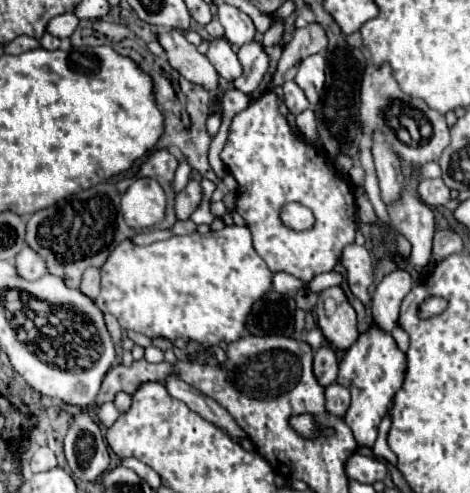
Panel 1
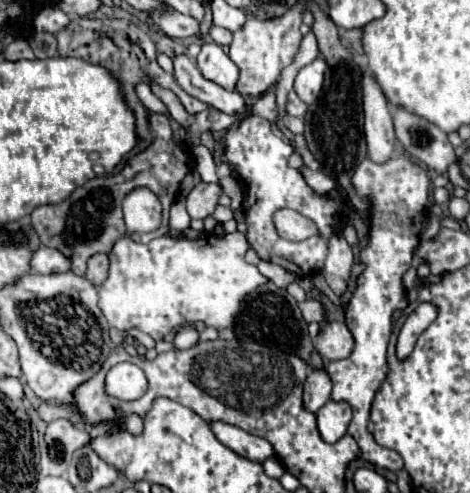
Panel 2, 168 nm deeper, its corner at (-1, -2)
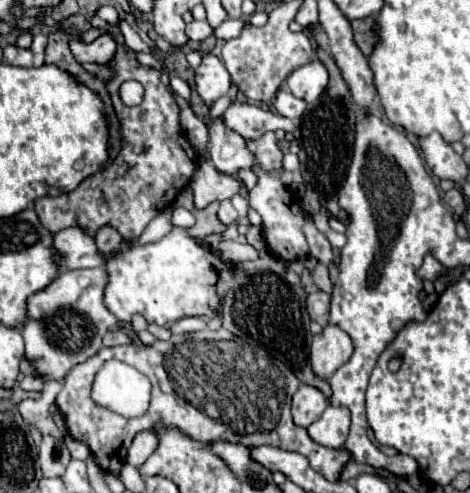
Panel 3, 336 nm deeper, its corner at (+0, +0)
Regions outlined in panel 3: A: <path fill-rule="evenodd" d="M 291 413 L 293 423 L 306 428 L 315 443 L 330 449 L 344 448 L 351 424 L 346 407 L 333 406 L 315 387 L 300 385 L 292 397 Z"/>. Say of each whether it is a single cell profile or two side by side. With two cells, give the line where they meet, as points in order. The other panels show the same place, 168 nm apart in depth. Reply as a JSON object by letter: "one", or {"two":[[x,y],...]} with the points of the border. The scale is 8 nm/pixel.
{"A":{"two":[[330,404],[318,417],[306,428]]}}

